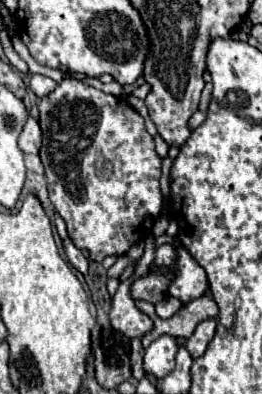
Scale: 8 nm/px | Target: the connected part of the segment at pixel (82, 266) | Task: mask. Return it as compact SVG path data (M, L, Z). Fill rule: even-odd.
M64 239L64 241L62 241L62 247L64 247L64 251L66 251L68 261L70 261L78 271L82 271L82 273L86 275L86 273L88 273L88 261L86 261L86 257L82 255L82 251L72 243L72 239Z

